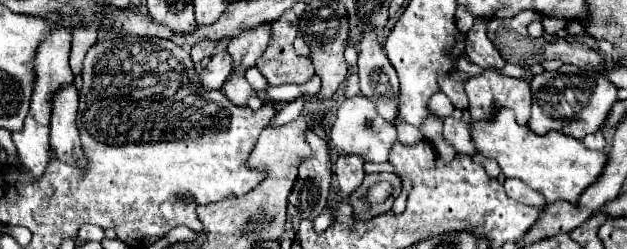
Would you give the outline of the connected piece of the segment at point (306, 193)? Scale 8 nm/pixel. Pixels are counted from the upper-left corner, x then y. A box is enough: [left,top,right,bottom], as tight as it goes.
[288,130,332,220]

